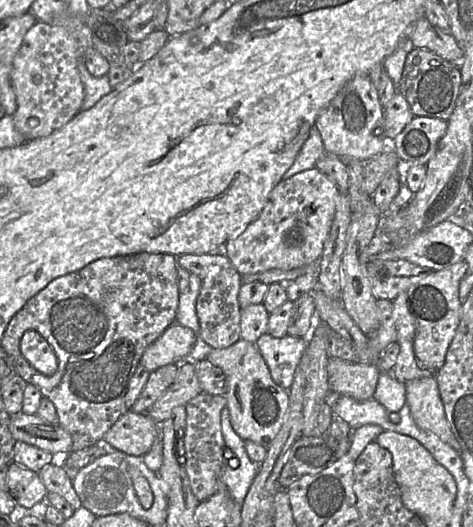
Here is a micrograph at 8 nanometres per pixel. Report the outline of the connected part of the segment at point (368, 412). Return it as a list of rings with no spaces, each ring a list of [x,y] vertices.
[[[331,392],[331,409],[334,417],[343,419],[352,430],[373,424],[397,432],[397,424],[390,421],[389,412],[374,398],[358,401],[347,396],[333,396]]]

